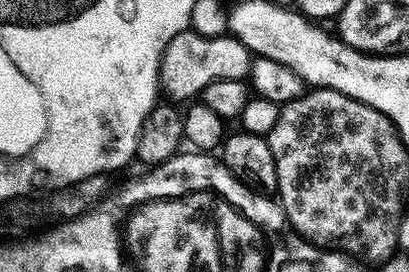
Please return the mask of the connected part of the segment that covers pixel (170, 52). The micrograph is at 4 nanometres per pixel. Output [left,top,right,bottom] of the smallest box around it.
[161,31,254,103]

